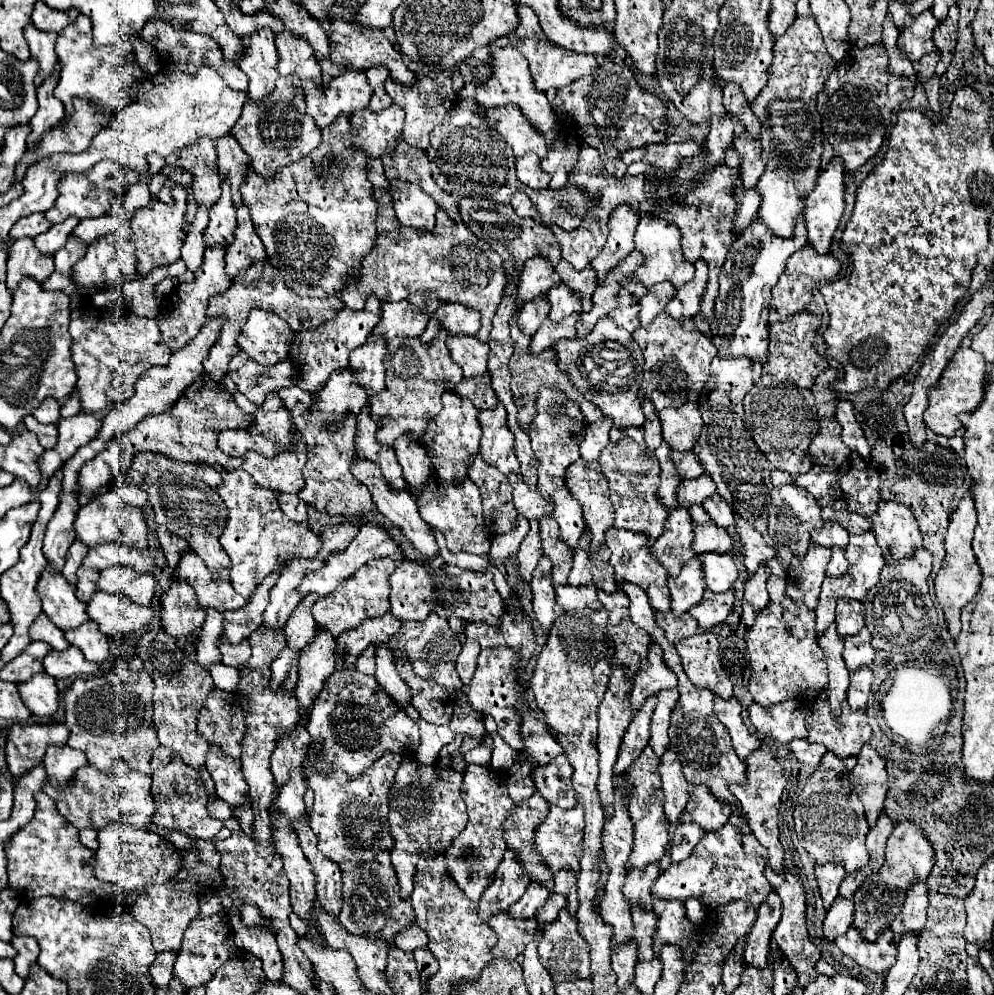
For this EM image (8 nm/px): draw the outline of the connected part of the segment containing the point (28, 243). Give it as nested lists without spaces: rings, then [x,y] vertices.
[[[14,239],[8,249],[8,291],[14,293],[24,277],[32,277],[34,281],[42,283],[54,271],[52,257],[40,255],[36,251],[32,239]]]

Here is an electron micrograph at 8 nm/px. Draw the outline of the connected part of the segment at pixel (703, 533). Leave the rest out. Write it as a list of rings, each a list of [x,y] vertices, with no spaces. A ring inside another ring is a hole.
[[[702,505],[688,509],[692,515],[692,527],[694,527],[694,541],[692,551],[694,553],[728,553],[732,551],[732,537],[718,529],[712,519],[708,519],[708,513]]]

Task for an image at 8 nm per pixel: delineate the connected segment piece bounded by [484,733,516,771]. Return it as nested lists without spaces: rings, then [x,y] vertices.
[[[484,733],[484,737],[492,739],[492,743],[494,743],[490,767],[494,767],[494,769],[498,769],[498,771],[510,769],[510,767],[514,765],[514,761],[516,761],[516,751],[514,751],[510,745],[506,745],[506,743],[500,739],[498,733]]]

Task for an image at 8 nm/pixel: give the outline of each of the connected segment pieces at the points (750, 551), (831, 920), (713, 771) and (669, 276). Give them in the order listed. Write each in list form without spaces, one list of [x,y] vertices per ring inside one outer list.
[[[736,517],[736,533],[742,543],[744,565],[750,573],[754,573],[758,565],[770,561],[776,555],[776,551],[762,539],[762,535],[752,525],[748,525],[748,521],[742,517]]]
[[[836,897],[824,919],[824,937],[832,943],[838,935],[844,935],[852,925],[852,915],[854,915],[854,903]]]
[[[624,583],[622,589],[624,589],[624,593],[630,599],[630,619],[638,627],[642,627],[644,631],[648,631],[650,637],[662,647],[662,659],[664,659],[664,663],[678,677],[680,697],[678,697],[676,709],[672,711],[672,723],[670,723],[670,729],[668,729],[668,737],[670,737],[670,749],[678,755],[678,761],[682,763],[686,781],[690,785],[706,785],[718,801],[734,805],[736,813],[740,817],[744,817],[744,813],[740,809],[740,803],[736,803],[734,795],[730,793],[730,785],[746,781],[746,765],[736,757],[732,741],[730,741],[730,735],[728,735],[728,729],[718,721],[718,717],[714,713],[714,695],[712,695],[712,691],[704,691],[704,689],[696,687],[686,677],[686,673],[682,669],[682,659],[680,659],[676,647],[664,639],[664,631],[656,625],[654,611],[652,611],[652,607],[650,607],[648,597],[644,595],[644,591],[640,591],[640,587],[632,587],[632,583]]]
[[[642,217],[638,223],[638,231],[634,235],[636,251],[644,257],[644,263],[632,273],[632,283],[642,283],[644,287],[652,287],[656,283],[670,281],[676,289],[680,289],[684,283],[688,283],[694,275],[694,265],[686,263],[680,249],[680,231],[676,225],[658,219],[658,217]]]

